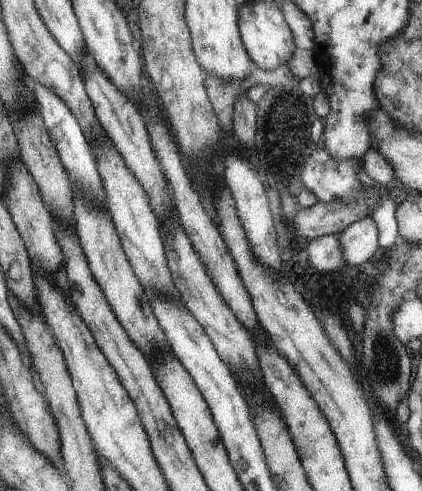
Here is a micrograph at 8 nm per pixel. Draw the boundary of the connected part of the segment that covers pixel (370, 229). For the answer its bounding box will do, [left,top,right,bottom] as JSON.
[339,215,378,266]

